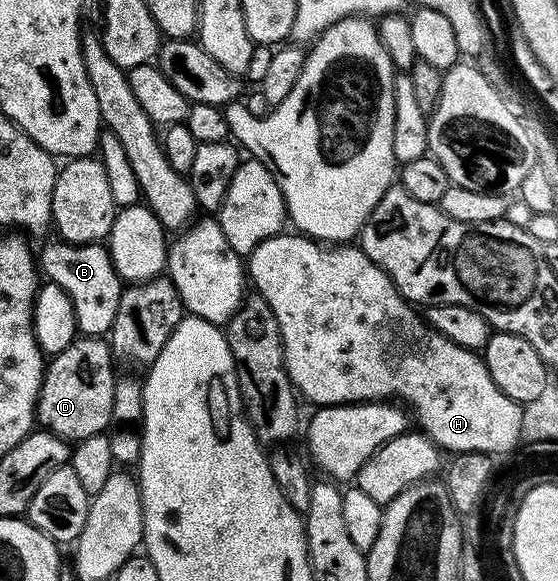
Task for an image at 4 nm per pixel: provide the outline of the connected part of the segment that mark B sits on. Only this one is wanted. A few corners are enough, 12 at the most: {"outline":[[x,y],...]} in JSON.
{"outline":[[54,239],[37,257],[75,328],[110,334],[125,285],[106,244]]}

